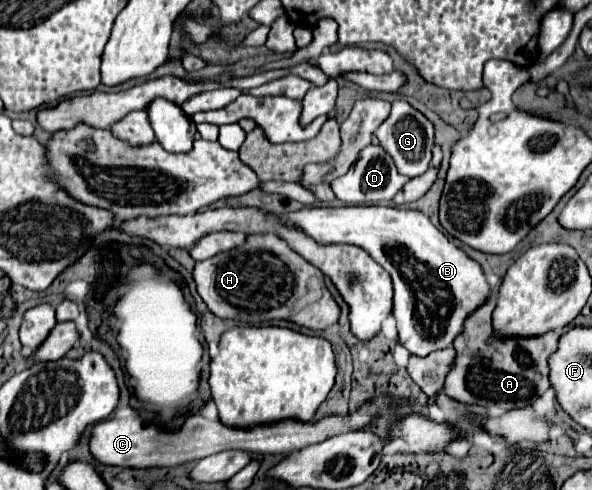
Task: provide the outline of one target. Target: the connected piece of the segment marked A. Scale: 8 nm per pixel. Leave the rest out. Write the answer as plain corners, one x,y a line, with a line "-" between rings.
489,299
465,321
463,333
453,343
457,359
445,379
443,391
463,405
491,407
495,403
501,407
521,407
527,405
533,397
543,395
551,387
547,379
547,357
557,349
559,331
529,339
497,339
493,341
493,345
487,345
487,339
493,335
493,307
495,301

